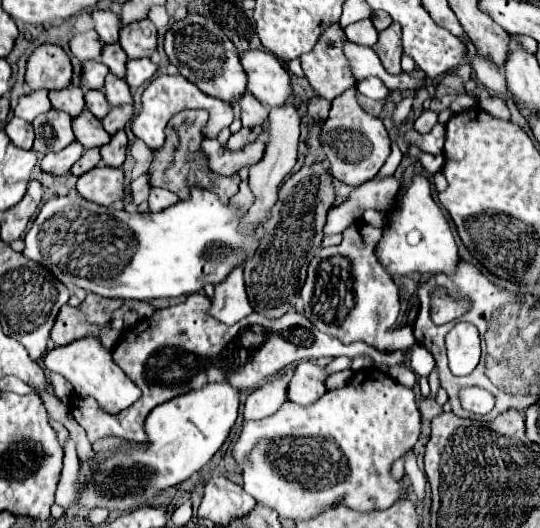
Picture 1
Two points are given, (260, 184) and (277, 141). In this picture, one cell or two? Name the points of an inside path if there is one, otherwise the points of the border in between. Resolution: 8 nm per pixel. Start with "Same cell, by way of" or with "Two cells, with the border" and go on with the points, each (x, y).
Same cell, by way of (269, 163)

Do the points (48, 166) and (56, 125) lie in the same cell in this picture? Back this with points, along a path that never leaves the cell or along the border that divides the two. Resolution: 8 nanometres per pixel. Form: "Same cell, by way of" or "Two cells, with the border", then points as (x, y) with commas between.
Two cells, with the border (45, 154), (61, 151), (62, 149), (64, 149), (64, 147), (67, 147), (68, 145), (70, 145), (70, 143), (73, 143), (75, 140)

